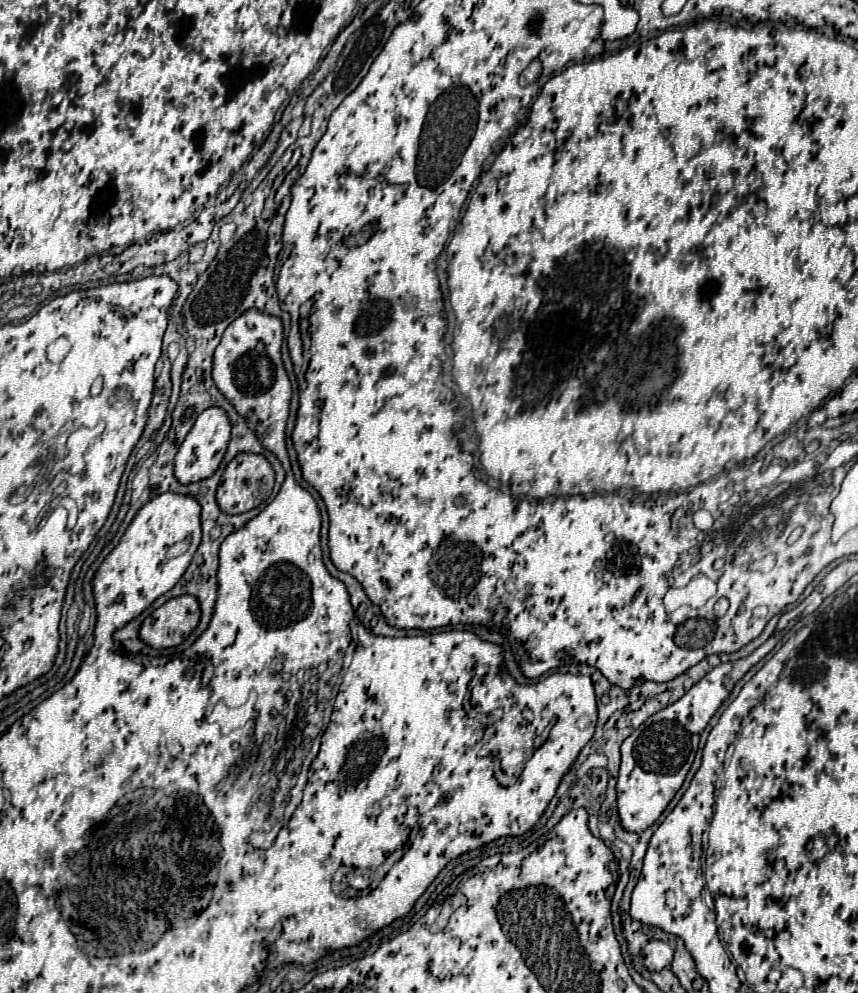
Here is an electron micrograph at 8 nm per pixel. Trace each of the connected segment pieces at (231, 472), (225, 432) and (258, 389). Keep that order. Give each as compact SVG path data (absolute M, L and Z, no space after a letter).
M240 453L236 455L236 459L232 459L222 475L222 483L218 487L216 499L218 505L224 513L228 515L240 515L246 513L258 505L262 505L274 489L274 469L268 463L268 459L264 455L252 455L252 453Z
M210 407L206 409L194 423L192 431L188 433L188 437L184 439L184 443L180 445L176 459L174 459L174 475L182 485L194 483L194 481L202 481L210 475L216 473L216 469L220 467L224 453L226 453L226 445L230 441L230 421L226 417L226 413L218 407Z
M250 309L226 329L216 347L212 371L220 393L234 405L234 409L250 409L246 413L250 429L256 433L258 441L278 457L286 455L286 423L292 399L292 385L280 355L282 339L282 321L278 317Z

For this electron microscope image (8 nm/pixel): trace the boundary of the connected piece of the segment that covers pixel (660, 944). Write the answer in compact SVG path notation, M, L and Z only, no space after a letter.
M656 939L648 941L642 953L644 953L644 965L650 971L662 971L674 959L674 949L666 941L656 941Z

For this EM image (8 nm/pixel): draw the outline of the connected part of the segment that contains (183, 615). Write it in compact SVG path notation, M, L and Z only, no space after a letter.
M180 595L166 601L148 615L140 629L140 639L156 649L180 645L198 625L198 599Z

